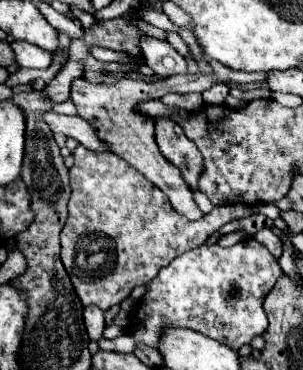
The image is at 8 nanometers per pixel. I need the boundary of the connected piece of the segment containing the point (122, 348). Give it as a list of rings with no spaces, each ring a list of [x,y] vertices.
[[[254,238],[242,240],[232,248],[202,244],[174,258],[174,262],[164,266],[156,278],[148,282],[144,298],[138,302],[136,310],[130,316],[134,326],[130,332],[114,340],[100,338],[98,346],[100,350],[112,352],[132,352],[136,342],[158,348],[162,326],[174,324],[204,332],[208,338],[214,338],[228,348],[238,350],[266,330],[268,318],[264,314],[262,302],[282,274],[284,272],[272,254]]]

